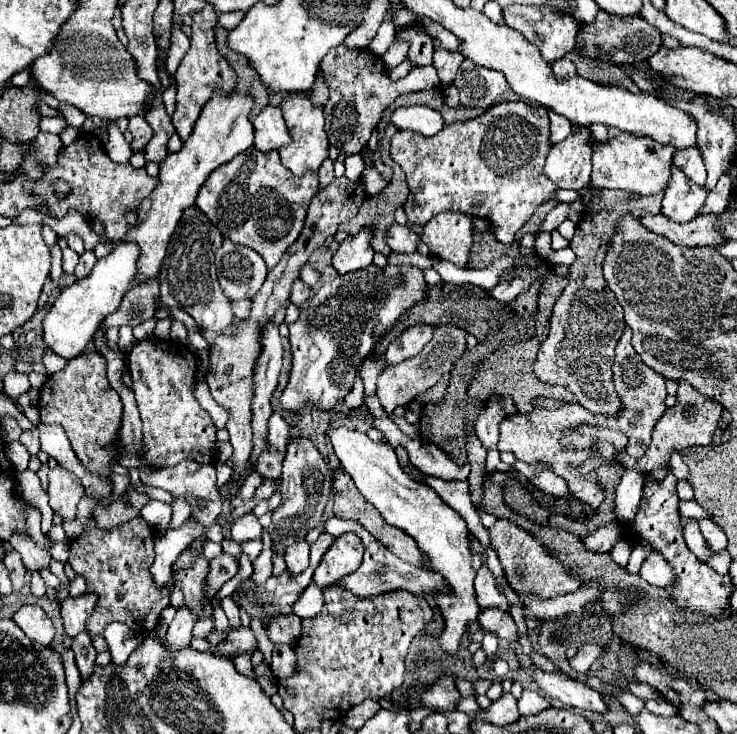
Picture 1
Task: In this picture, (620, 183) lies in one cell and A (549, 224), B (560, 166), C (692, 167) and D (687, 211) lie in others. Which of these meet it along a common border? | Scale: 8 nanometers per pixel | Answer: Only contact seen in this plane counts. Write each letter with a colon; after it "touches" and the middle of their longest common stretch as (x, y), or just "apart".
A: apart
B: touches (591, 161)
C: touches (672, 157)
D: touches (669, 179)

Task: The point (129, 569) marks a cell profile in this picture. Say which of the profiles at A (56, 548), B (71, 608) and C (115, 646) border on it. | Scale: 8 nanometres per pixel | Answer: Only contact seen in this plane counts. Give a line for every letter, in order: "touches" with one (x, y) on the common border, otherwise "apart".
A: touches (68, 551)
B: touches (92, 608)
C: touches (122, 623)

